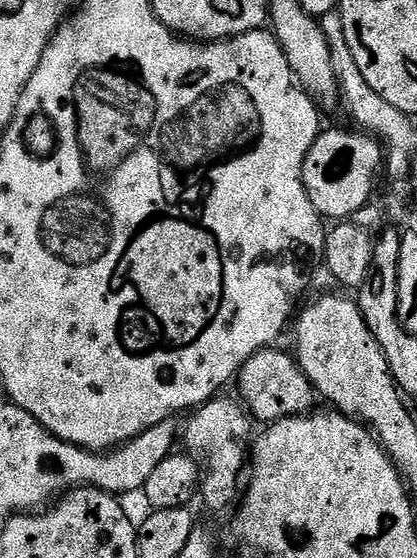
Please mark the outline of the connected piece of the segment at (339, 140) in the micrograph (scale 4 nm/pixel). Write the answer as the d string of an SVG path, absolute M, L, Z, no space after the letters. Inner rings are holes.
M323 129L306 153L302 165L304 188L312 204L326 220L350 220L358 209L365 208L374 198L378 173L384 170L384 147L381 141L369 133L354 130Z

